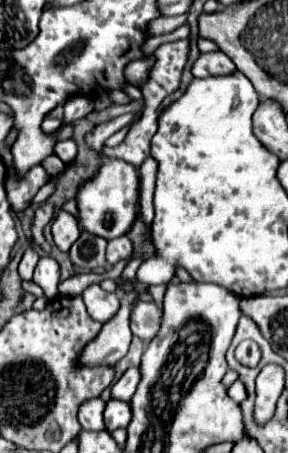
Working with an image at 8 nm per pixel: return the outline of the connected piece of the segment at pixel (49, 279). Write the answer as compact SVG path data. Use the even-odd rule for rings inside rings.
M45 255L39 259L35 267L33 281L45 291L47 299L53 299L57 295L57 285L59 285L59 265L53 257Z

